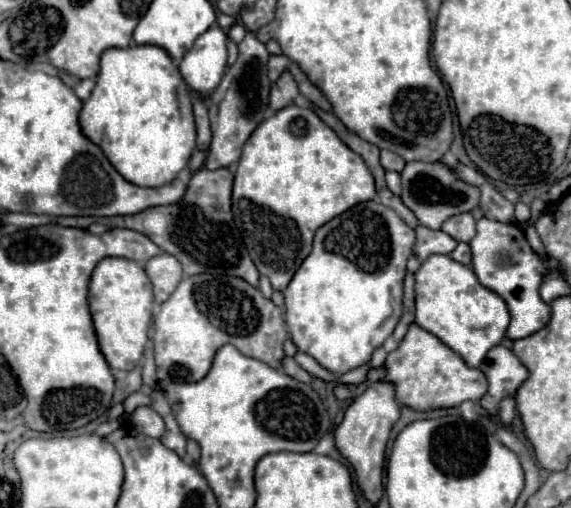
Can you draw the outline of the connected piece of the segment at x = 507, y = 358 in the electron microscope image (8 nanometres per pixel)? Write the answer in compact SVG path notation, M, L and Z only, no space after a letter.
M505 346L491 348L479 368L489 382L487 394L481 398L481 406L489 414L497 414L499 402L505 396L515 396L521 382L525 382L525 378L529 376L519 358Z

